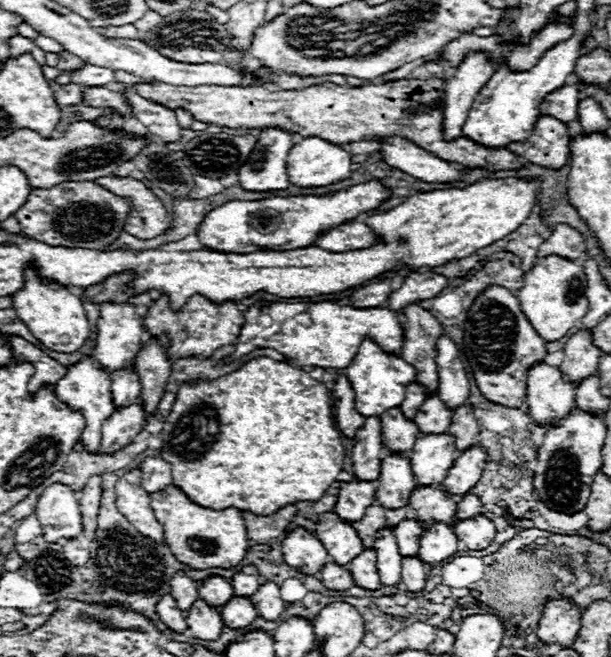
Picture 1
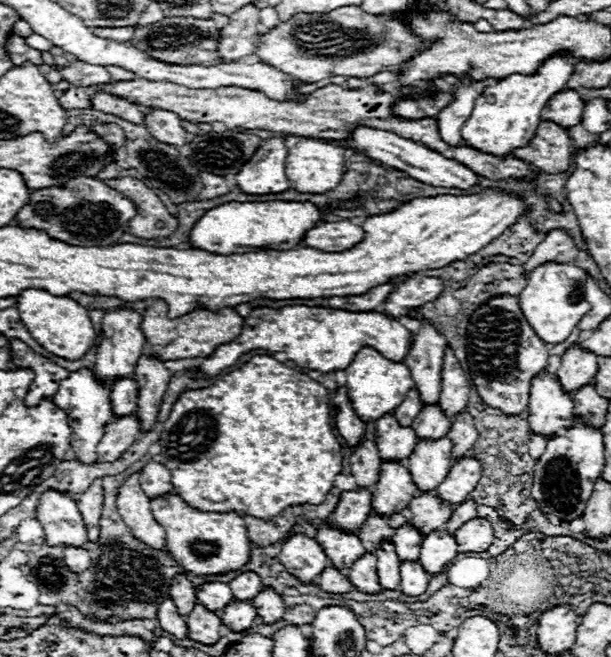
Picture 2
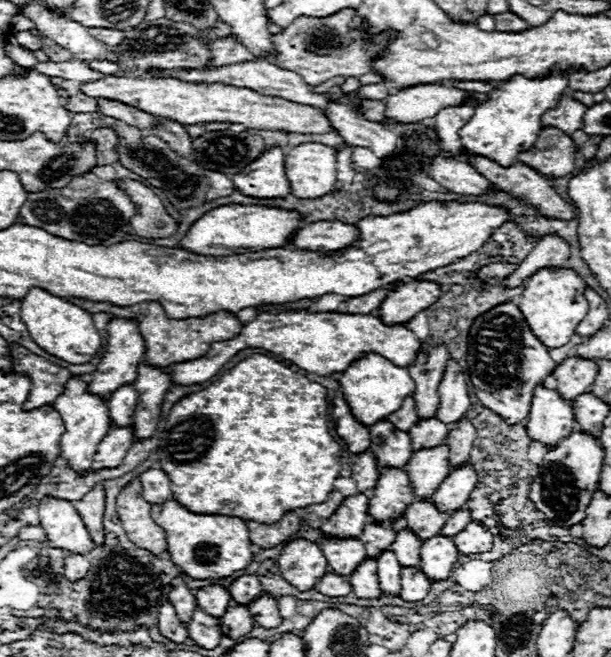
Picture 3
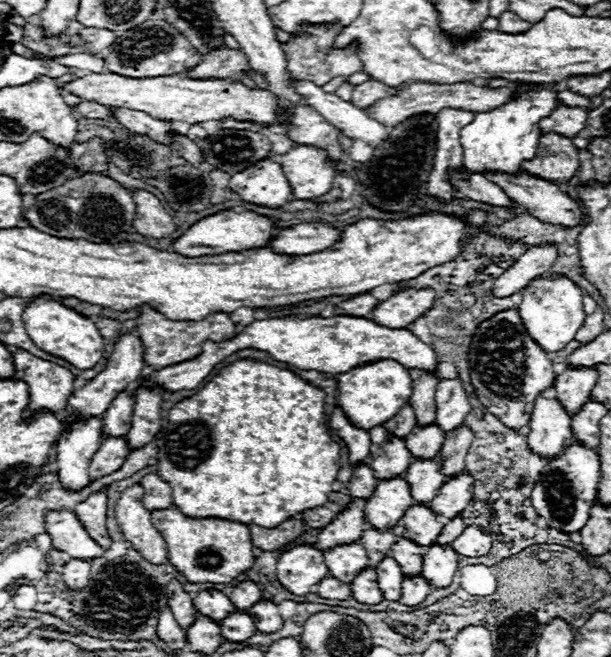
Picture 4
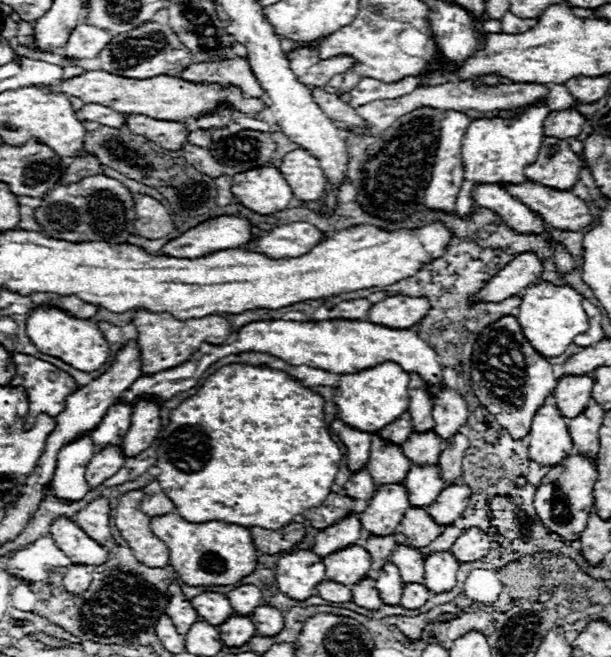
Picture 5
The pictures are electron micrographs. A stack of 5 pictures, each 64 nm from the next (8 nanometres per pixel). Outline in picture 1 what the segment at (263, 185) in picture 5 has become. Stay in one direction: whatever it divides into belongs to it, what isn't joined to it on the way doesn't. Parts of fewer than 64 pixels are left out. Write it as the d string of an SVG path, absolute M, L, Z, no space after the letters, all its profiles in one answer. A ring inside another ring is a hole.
M266 128L258 138L254 152L238 170L238 182L250 192L284 190L290 186L286 174L286 156L292 148L290 132Z

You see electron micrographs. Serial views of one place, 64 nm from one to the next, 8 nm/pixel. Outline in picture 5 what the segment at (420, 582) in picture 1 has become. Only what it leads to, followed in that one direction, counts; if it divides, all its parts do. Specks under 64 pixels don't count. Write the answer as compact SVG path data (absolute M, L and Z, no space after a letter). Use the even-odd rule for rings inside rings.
M406 584L404 592L402 592L402 598L400 598L400 606L408 608L408 610L414 610L414 608L424 606L428 598L432 598L432 594L430 594L430 590L426 586L422 586L422 584Z

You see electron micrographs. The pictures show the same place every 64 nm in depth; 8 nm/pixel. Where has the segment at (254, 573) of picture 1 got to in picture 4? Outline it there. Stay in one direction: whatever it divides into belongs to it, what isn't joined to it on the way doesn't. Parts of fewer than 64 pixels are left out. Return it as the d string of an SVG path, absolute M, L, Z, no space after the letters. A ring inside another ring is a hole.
M248 580L248 582L240 582L238 586L234 586L228 596L236 610L246 612L248 608L252 608L254 604L258 604L262 600L262 590L258 588L258 584Z

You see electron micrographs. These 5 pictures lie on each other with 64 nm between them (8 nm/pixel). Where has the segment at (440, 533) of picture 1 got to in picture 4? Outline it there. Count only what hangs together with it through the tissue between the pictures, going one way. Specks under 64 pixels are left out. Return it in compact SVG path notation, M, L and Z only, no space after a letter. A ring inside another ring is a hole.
M432 544L422 558L422 576L434 588L448 588L458 570L458 554L450 546Z

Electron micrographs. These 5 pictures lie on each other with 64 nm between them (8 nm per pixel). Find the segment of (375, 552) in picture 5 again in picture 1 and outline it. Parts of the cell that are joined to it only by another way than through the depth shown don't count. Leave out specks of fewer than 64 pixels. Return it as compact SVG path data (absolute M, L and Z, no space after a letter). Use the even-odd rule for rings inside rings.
M370 506L368 516L364 516L364 520L354 524L354 530L358 532L358 536L360 536L360 540L364 542L366 548L374 548L376 534L382 528L388 528L388 524L386 524L386 518L384 518L384 508L378 508L378 506Z

